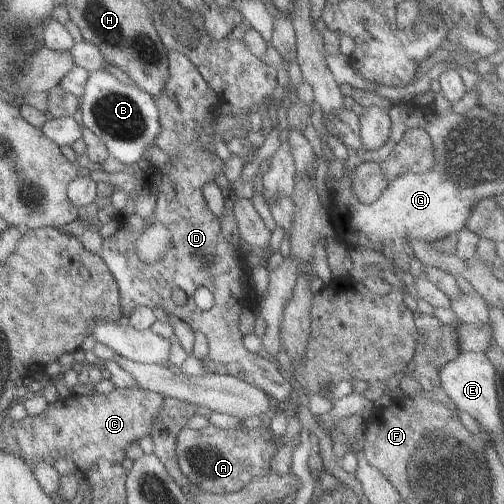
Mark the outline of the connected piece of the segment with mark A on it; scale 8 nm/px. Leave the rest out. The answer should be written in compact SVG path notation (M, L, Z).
M208 425L194 430L186 426L178 433L175 442L180 470L193 486L204 492L226 495L239 491L250 480L271 472L270 460L277 450L270 434L271 431L265 428L247 428L242 432L240 427L221 429Z

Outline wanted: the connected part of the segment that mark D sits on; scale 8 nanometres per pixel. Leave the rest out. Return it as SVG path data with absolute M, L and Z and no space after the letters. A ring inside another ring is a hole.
M170 50L167 60L168 80L160 94L153 97L161 124L159 135L153 140L153 144L168 152L170 158L168 163L158 168L161 177L155 182L158 184L156 208L146 218L140 218L135 213L119 216L120 226L113 235L103 238L99 255L119 286L124 316L128 317L140 305L163 308L167 314L173 314L187 322L193 332L202 332L206 336L209 350L202 359L202 364L208 373L235 376L257 386L274 402L283 405L295 394L294 388L282 376L273 358L262 352L248 351L244 347L243 335L238 329L240 312L244 308L258 313L260 298L251 285L251 273L248 273L245 261L234 256L231 243L220 230L219 217L212 214L202 196L202 188L226 168L224 161L214 151L216 136L207 116L210 113L211 120L214 120L219 115L220 96L187 56ZM213 111L217 111L217 114L212 114ZM152 224L168 226L172 236L170 248L156 264L142 262L134 250L138 236ZM174 288L182 288L186 292L188 303L185 306L178 306L172 301ZM197 288L208 288L214 296L210 310L202 310L194 303L193 294Z

